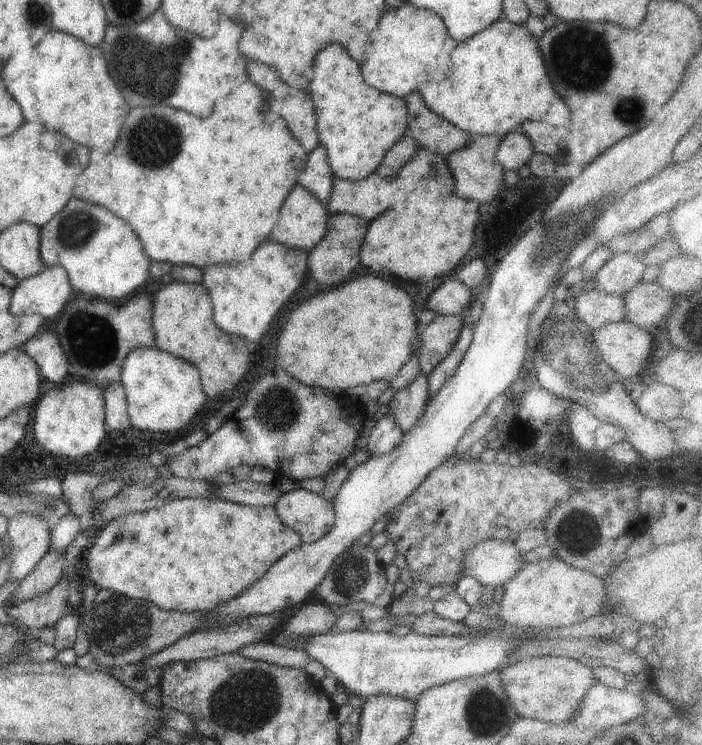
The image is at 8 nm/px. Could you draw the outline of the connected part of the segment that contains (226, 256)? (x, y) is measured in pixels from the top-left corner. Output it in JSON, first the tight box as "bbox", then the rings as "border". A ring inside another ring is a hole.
{"bbox":[76,80,306,268],"border":[[[246,80],[242,86],[238,86],[234,90],[234,98],[230,96],[230,98],[216,100],[214,110],[212,110],[212,114],[208,118],[196,118],[196,116],[190,116],[190,114],[186,114],[182,110],[174,110],[170,106],[132,108],[128,112],[128,118],[126,118],[124,126],[122,126],[120,138],[116,142],[116,148],[112,152],[88,150],[88,164],[84,164],[84,172],[80,172],[80,184],[76,184],[76,198],[82,198],[86,202],[110,208],[112,214],[116,214],[122,220],[126,220],[134,228],[134,232],[138,234],[144,252],[148,252],[148,256],[152,260],[174,262],[174,264],[190,264],[190,266],[198,266],[198,268],[206,268],[206,266],[212,266],[212,264],[244,262],[256,250],[256,246],[262,240],[268,238],[274,222],[280,216],[278,212],[280,212],[280,206],[282,206],[284,198],[288,196],[288,192],[296,184],[298,170],[305,165],[304,158],[306,158],[304,148],[292,138],[292,134],[288,132],[288,126],[284,124],[280,100],[272,100],[272,96],[268,96],[268,92],[262,92],[260,86],[256,86],[254,82]]]}

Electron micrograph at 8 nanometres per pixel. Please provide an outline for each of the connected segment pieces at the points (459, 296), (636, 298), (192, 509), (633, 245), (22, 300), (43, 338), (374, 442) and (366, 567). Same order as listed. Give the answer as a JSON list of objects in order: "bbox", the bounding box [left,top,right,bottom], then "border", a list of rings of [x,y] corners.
[{"bbox":[425,277,476,315],"border":[[[447,277],[434,290],[425,304],[426,310],[432,310],[436,315],[461,315],[468,313],[469,304],[475,298],[476,292],[454,278]]]},{"bbox":[622,282,676,329],"border":[[[638,282],[622,298],[626,307],[625,320],[646,329],[666,320],[676,295],[654,282]]]},{"bbox":[83,497,302,613],"border":[[[186,497],[183,499],[168,499],[165,505],[160,508],[137,513],[126,513],[111,520],[109,523],[104,524],[100,529],[100,532],[93,538],[83,553],[86,558],[85,576],[86,582],[94,584],[98,589],[112,591],[120,596],[128,597],[129,599],[138,599],[147,603],[152,603],[158,608],[167,611],[202,611],[208,613],[213,611],[218,605],[227,603],[229,600],[232,600],[234,597],[243,593],[251,584],[260,580],[260,577],[264,576],[268,572],[268,569],[277,560],[280,560],[281,556],[284,556],[292,549],[298,548],[302,543],[300,533],[287,527],[277,517],[273,506],[239,505],[216,498]]]},{"bbox":[604,214,669,256],"border":[[[659,214],[632,232],[612,237],[604,247],[611,250],[614,255],[632,253],[641,256],[660,239],[669,238],[668,222],[668,214]]]},{"bbox":[9,265,75,319],"border":[[[60,265],[45,266],[38,274],[19,280],[19,283],[14,288],[11,288],[9,311],[14,316],[38,313],[46,319],[52,318],[58,316],[58,312],[64,308],[64,305],[75,294],[64,267]]]},{"bbox":[23,328,68,384],"border":[[[47,328],[37,332],[28,339],[23,348],[30,358],[34,359],[41,372],[41,378],[46,384],[50,382],[64,382],[68,376],[68,359],[60,346],[56,333]]]},{"bbox":[368,412,403,455],"border":[[[389,412],[376,419],[376,424],[368,436],[368,449],[372,455],[383,455],[400,444],[403,430],[397,425],[393,414]]]},{"bbox":[313,545,393,608],"border":[[[352,545],[325,572],[322,582],[313,588],[314,594],[322,598],[332,608],[348,606],[352,602],[366,602],[368,605],[387,607],[392,600],[393,585],[388,583],[385,575],[386,566],[376,556],[376,551],[370,545]]]}]

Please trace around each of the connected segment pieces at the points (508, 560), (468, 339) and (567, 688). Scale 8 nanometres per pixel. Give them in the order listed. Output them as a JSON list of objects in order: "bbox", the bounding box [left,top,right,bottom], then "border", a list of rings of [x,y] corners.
[{"bbox":[461,539,524,586],"border":[[[500,539],[480,541],[480,544],[473,546],[464,556],[462,561],[461,574],[470,575],[476,578],[483,585],[504,586],[512,577],[524,566],[522,563],[522,553],[515,548],[513,542]]]},{"bbox":[427,323,473,397],"border":[[[465,323],[460,329],[459,335],[449,350],[449,353],[432,369],[432,372],[427,375],[429,382],[430,397],[440,390],[440,387],[448,380],[456,367],[462,362],[462,358],[466,354],[468,347],[471,346],[473,339],[473,328]]]},{"bbox":[499,656,598,724],"border":[[[557,656],[524,657],[509,663],[499,673],[504,692],[519,717],[556,724],[570,722],[578,716],[580,703],[588,689],[598,683],[591,667],[574,659]]]}]

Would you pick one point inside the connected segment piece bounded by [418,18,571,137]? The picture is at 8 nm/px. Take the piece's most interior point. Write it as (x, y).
(499, 81)

